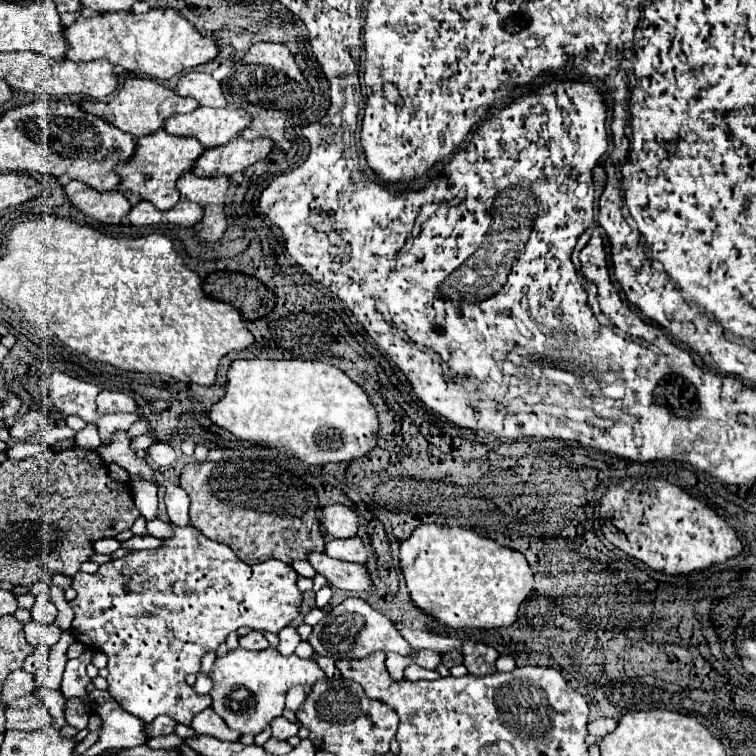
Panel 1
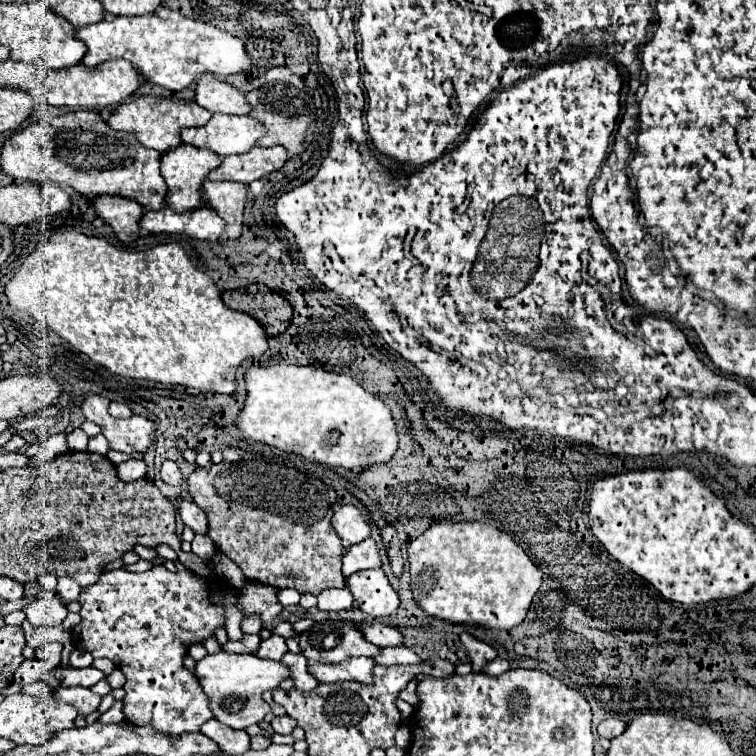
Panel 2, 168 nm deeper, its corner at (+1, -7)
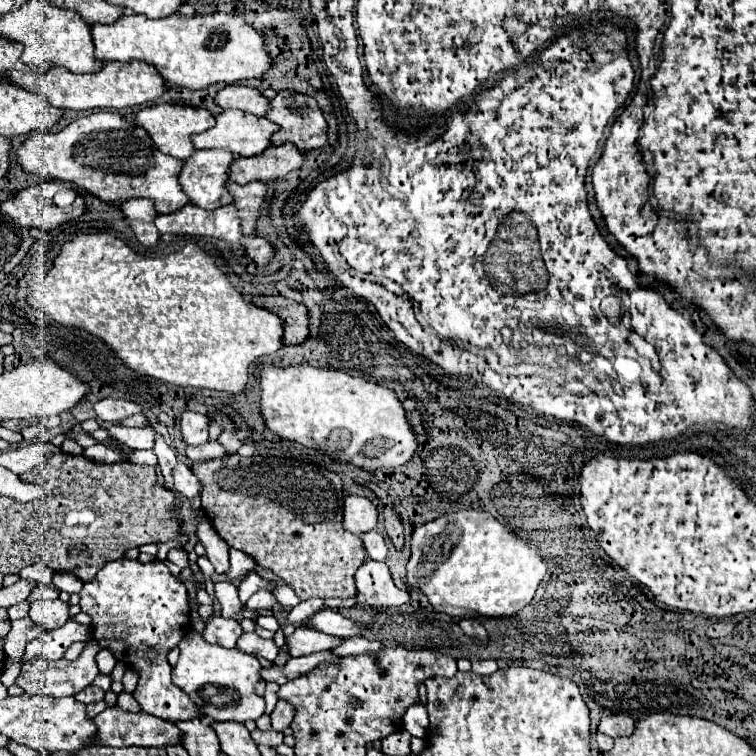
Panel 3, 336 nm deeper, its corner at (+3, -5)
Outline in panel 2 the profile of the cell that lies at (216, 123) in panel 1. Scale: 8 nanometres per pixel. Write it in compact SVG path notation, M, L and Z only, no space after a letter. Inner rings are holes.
M215 113L207 125L189 127L181 131L183 143L209 149L221 157L233 153L247 153L257 139L265 135L265 127L247 115Z

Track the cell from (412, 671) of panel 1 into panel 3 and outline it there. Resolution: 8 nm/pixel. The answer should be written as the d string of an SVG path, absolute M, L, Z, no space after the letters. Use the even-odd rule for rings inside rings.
M415 703L403 715L403 727L413 735L423 739L427 733L427 709L423 703Z

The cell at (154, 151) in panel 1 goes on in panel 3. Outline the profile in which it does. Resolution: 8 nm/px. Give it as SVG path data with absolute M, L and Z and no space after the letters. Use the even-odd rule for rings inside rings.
M205 149L195 151L179 175L183 191L191 197L191 203L203 209L217 209L233 203L231 193L227 193L229 167L235 155L227 149Z

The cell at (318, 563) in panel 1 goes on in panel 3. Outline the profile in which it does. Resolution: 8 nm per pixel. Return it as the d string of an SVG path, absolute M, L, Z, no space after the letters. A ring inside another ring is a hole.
M367 561L355 573L359 601L369 607L399 607L409 601L409 593L399 589L385 563Z

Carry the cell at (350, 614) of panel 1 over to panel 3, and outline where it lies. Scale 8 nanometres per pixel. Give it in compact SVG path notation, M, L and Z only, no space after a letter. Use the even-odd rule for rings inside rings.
M297 627L295 633L287 637L285 643L289 643L291 657L303 657L303 655L311 655L317 651L333 649L335 645L341 643L341 639L315 631L315 629L309 629L309 627Z

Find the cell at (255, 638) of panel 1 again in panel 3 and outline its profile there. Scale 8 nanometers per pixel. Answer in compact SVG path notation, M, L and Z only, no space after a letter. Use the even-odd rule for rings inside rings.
M215 615L209 621L205 621L205 629L203 629L205 641L217 643L221 647L235 647L241 633L243 629L235 619L225 619L221 615Z

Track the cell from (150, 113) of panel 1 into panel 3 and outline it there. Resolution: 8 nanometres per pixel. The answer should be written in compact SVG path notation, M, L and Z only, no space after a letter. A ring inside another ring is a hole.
M161 103L161 105L151 105L151 107L141 109L137 113L137 125L149 133L149 137L155 141L161 153L177 157L177 159L187 159L191 157L191 151L195 151L191 135L211 129L215 125L215 115L209 113L207 109L195 109L187 105L175 105L175 103Z

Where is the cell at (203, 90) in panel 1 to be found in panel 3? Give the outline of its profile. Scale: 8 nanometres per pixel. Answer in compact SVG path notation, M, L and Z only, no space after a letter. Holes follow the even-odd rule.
M227 85L223 87L217 97L215 103L221 109L241 109L259 117L265 117L269 111L269 99L263 97L263 93L255 87L247 87L247 85Z

